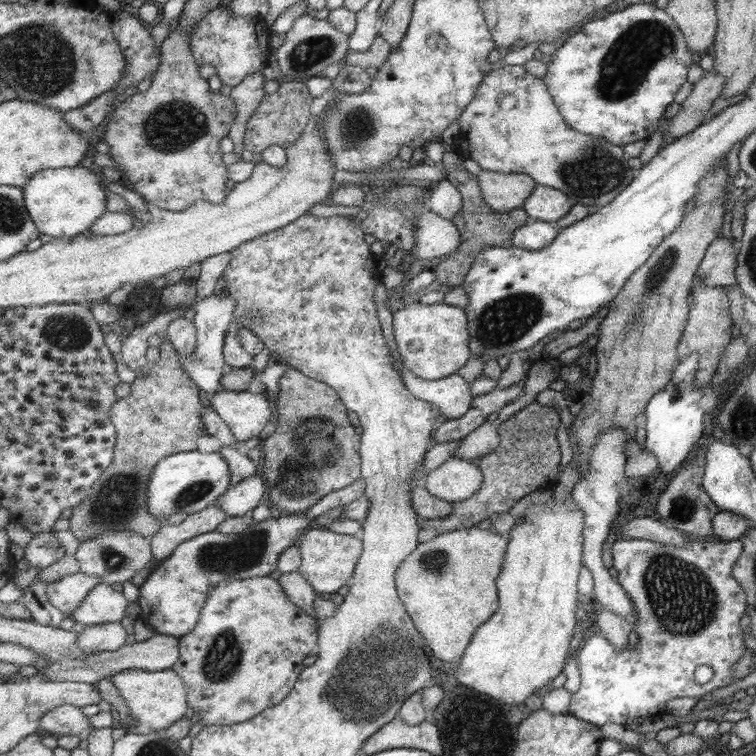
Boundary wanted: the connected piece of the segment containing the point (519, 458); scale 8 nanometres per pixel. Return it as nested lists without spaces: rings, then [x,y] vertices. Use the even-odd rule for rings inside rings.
[[[535,402],[525,406],[515,416],[504,420],[499,428],[499,445],[490,453],[481,457],[478,468],[482,468],[485,474],[485,482],[481,490],[469,499],[454,503],[452,513],[439,518],[429,520],[418,516],[420,528],[432,528],[436,535],[442,533],[467,529],[471,526],[490,518],[495,512],[506,514],[509,510],[530,492],[540,488],[550,487],[557,480],[560,470],[560,447],[556,439],[556,432],[560,426],[560,415],[558,411],[544,410]]]

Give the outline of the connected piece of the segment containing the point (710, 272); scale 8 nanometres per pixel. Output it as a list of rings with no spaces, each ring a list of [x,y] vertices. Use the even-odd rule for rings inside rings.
[[[724,236],[713,240],[696,275],[700,276],[708,285],[728,288],[738,284],[737,266],[740,244],[741,242],[736,238],[728,239]]]

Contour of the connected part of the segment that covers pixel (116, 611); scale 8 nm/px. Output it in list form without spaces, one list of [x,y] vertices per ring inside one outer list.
[[[103,583],[94,588],[83,606],[76,610],[74,621],[79,628],[122,622],[128,603],[122,591]]]

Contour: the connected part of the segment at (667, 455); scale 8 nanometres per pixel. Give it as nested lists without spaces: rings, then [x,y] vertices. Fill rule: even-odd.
[[[695,351],[677,364],[668,385],[654,395],[654,398],[650,399],[649,406],[646,407],[644,416],[646,416],[647,435],[644,448],[647,452],[656,456],[658,460],[657,467],[660,468],[660,472],[664,472],[666,475],[670,475],[674,473],[674,470],[680,468],[684,458],[688,458],[692,446],[696,446],[694,442],[700,442],[700,436],[702,436],[702,430],[704,430],[704,412],[698,406],[704,392],[702,390],[692,390],[692,380],[694,380],[694,387],[702,387],[697,386],[698,366],[701,366],[700,352]]]

